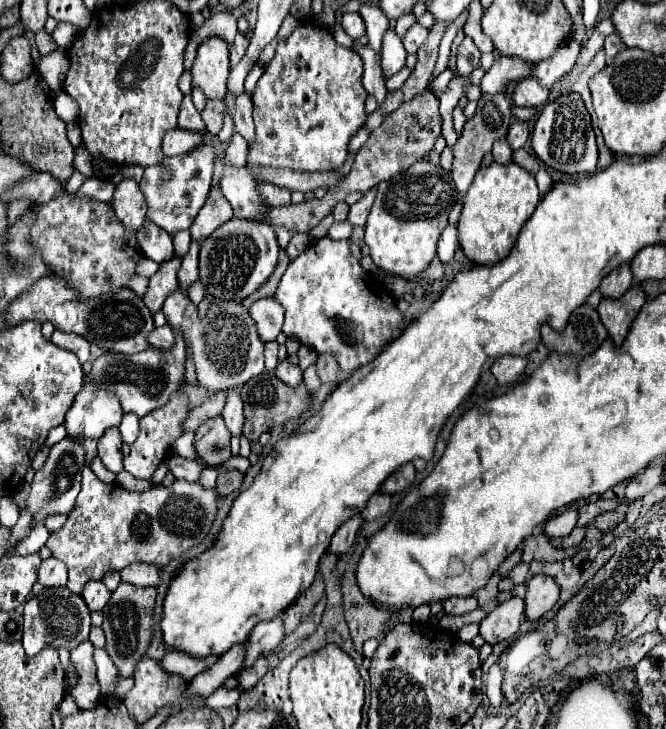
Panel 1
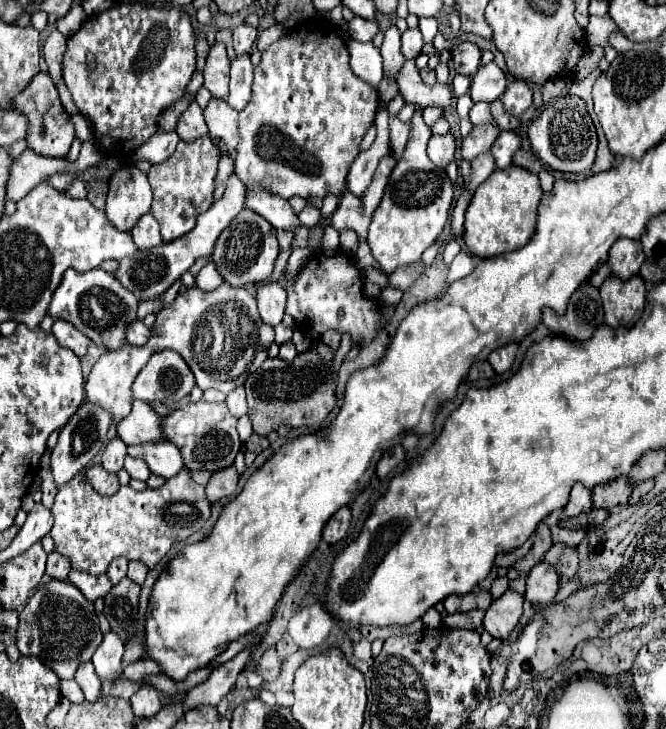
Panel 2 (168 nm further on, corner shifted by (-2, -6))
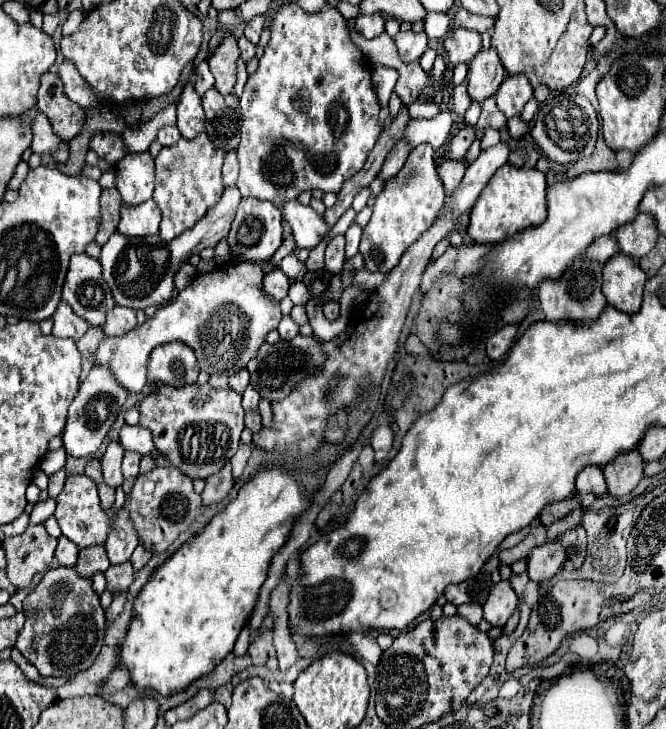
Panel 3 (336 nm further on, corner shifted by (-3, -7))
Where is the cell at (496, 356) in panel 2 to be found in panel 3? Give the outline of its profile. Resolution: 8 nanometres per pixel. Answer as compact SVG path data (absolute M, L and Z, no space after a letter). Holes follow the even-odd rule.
M507 324L503 328L499 328L497 332L493 332L489 338L487 338L487 354L491 360L503 360L503 356L509 352L511 344L513 344L513 338L517 334L517 328L513 324Z

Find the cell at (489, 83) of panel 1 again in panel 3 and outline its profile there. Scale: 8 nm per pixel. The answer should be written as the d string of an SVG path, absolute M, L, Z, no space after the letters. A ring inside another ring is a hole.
M493 48L481 50L469 64L467 72L467 92L473 100L483 102L499 90L499 84L505 78L505 68L499 62L499 56Z

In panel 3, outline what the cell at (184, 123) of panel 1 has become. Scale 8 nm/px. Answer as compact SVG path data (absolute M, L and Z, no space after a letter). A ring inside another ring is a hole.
M191 82L183 88L177 104L177 128L183 138L193 138L205 130L205 112L201 106L201 96L197 96Z

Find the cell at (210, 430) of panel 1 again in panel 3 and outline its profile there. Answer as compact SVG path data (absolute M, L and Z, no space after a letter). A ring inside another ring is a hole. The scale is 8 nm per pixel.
M209 382L185 384L179 388L167 384L153 386L155 392L145 396L139 404L139 426L151 432L159 454L193 480L205 480L219 472L237 452L239 436L245 428L241 396L231 388L213 388Z

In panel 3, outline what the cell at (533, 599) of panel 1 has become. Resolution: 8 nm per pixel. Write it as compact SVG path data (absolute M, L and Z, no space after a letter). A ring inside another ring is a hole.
M549 540L541 546L535 546L527 560L527 574L535 582L553 578L567 558L565 546L561 540Z

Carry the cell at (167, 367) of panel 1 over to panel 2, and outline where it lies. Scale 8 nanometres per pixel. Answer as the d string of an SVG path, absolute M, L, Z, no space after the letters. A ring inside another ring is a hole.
M160 351L150 357L144 369L138 373L132 393L134 399L144 403L164 403L176 405L182 397L190 395L192 387L196 385L190 367L180 355L174 351Z

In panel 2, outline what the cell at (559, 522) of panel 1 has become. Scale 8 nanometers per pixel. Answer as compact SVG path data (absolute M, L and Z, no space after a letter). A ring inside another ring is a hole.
M578 485L572 489L568 505L564 507L564 517L572 519L578 517L582 513L588 513L592 509L592 499L590 499L590 491L586 491L586 487Z

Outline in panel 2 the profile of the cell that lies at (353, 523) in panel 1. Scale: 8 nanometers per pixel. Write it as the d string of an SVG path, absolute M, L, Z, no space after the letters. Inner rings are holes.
M348 507L338 509L336 515L328 521L322 539L324 539L328 545L336 545L336 543L340 543L340 541L348 535L350 521L352 521L352 511L350 511Z

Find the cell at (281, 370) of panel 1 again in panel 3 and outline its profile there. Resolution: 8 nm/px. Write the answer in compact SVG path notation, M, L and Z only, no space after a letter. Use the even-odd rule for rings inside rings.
M287 314L287 316L281 318L281 322L279 322L279 326L277 326L277 332L279 332L279 336L281 336L283 340L291 340L293 336L297 336L299 326L297 326L297 324L293 322L293 318Z

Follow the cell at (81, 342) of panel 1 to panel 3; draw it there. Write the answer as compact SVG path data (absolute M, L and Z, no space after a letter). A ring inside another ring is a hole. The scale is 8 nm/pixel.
M61 300L59 308L55 310L55 316L53 316L53 336L79 340L87 328L89 328L87 320L77 316L73 312L73 308Z

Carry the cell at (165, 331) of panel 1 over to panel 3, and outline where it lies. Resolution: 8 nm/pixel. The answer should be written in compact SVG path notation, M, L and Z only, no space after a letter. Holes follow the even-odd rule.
M115 304L111 310L107 310L107 320L101 326L101 330L105 336L123 336L123 332L127 332L135 326L137 326L135 310Z

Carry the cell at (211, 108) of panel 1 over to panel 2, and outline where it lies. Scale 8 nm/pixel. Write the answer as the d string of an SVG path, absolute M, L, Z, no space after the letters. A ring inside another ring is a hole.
M210 99L204 109L204 119L220 153L234 153L238 145L238 111L234 111L224 99Z

